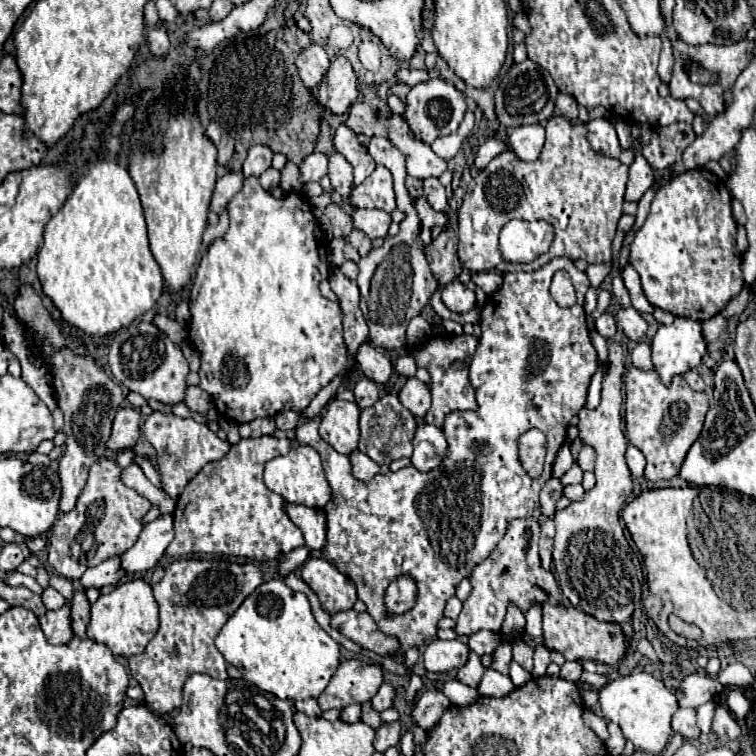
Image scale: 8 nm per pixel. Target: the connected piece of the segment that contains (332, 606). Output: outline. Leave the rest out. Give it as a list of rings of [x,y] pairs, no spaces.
[[[311,557],[303,565],[301,579],[311,587],[311,591],[319,597],[321,609],[329,615],[335,615],[339,611],[351,609],[357,593],[353,587],[353,581],[339,573],[327,559],[323,557]]]

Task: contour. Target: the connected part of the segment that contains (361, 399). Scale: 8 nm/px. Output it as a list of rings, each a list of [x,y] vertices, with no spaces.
[[[363,377],[363,379],[357,379],[357,383],[355,383],[355,387],[353,387],[353,393],[355,393],[355,401],[357,401],[359,409],[371,407],[371,405],[379,399],[375,383],[369,381],[369,379],[365,379],[365,377]]]

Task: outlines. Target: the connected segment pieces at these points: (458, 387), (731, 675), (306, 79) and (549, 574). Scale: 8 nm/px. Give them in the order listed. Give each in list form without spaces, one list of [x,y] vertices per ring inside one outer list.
[[[435,335],[429,341],[425,341],[419,349],[409,349],[409,353],[415,357],[419,367],[429,369],[431,373],[431,393],[433,393],[433,405],[429,409],[429,413],[425,415],[425,421],[431,425],[441,427],[443,423],[443,415],[451,413],[451,411],[465,411],[465,409],[475,409],[477,401],[475,401],[475,389],[471,385],[469,379],[469,369],[467,369],[467,361],[469,357],[475,353],[477,347],[477,339],[475,335]]]
[[[731,662],[719,672],[717,680],[724,686],[746,687],[753,683],[753,675],[740,662]]]
[[[311,43],[305,51],[301,51],[295,63],[301,81],[305,83],[305,87],[311,89],[327,69],[327,53],[319,43]]]
[[[513,519],[509,523],[503,539],[497,543],[497,547],[491,551],[491,555],[481,561],[477,567],[471,571],[471,595],[463,601],[463,609],[457,617],[455,631],[457,635],[471,635],[479,629],[489,629],[499,633],[503,621],[505,621],[505,611],[507,605],[515,605],[523,613],[533,603],[561,603],[561,591],[557,585],[557,579],[551,569],[541,567],[539,559],[539,549],[537,549],[537,539],[541,533],[541,525],[537,519]]]

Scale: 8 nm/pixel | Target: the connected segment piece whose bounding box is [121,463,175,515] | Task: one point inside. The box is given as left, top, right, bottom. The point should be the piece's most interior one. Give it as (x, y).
(133, 476)

